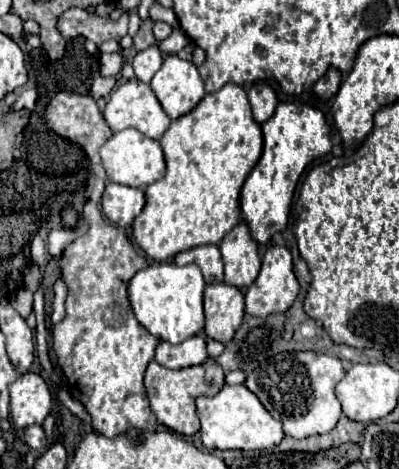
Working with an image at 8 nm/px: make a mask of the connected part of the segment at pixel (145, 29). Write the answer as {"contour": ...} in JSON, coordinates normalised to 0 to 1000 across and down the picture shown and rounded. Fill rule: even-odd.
{"contour":[[[376,41],[351,53],[346,75],[336,79],[336,109],[341,109],[341,113],[351,113],[351,109],[381,100],[381,92],[391,92],[391,83],[386,83],[386,75],[381,75],[381,53],[386,53],[386,45],[376,45]]]}

